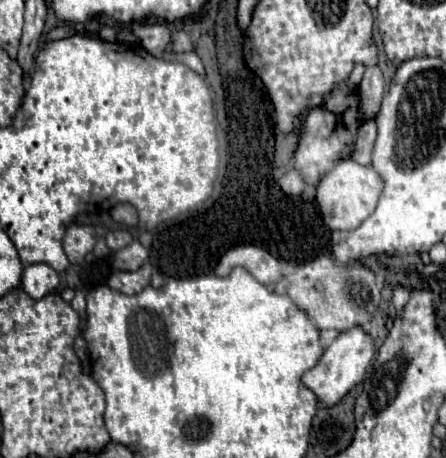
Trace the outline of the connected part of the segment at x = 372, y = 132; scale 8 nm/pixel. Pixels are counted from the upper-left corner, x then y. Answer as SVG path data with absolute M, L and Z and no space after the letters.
M364 120L364 124L358 130L358 136L356 136L356 150L352 154L352 160L368 166L372 148L374 148L374 140L376 140L376 124L374 124L374 120Z

